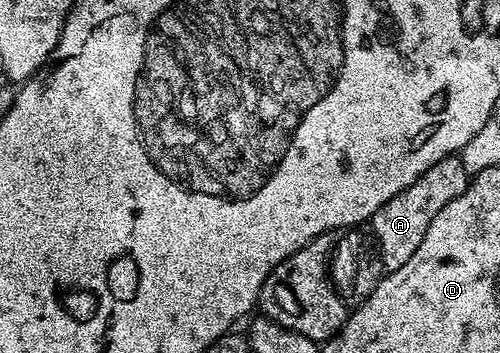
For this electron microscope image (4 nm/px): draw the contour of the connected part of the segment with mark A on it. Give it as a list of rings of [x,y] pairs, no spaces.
[[[459,155],[447,156],[434,162],[430,170],[426,170],[406,190],[394,194],[390,202],[386,202],[373,214],[370,221],[371,235],[380,250],[380,260],[388,272],[396,272],[398,266],[403,266],[412,257],[414,250],[426,238],[426,230],[430,230],[430,222],[446,206],[446,202],[454,202],[458,194],[468,188],[470,174],[466,166],[462,166]]]

